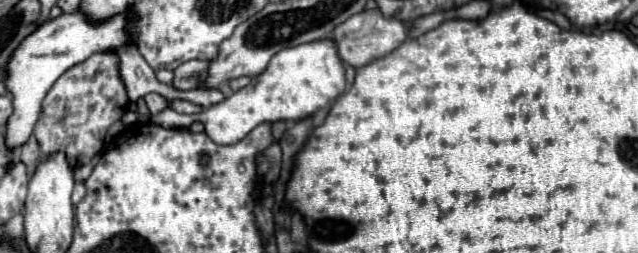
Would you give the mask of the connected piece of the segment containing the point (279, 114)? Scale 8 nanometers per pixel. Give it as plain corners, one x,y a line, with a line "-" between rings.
323,39
317,43
303,43
297,47
289,47
279,51
267,65
267,69
257,75
247,87
235,91
231,97
221,103
203,109
197,115
179,115
173,109
163,109
159,115
151,117
153,123
161,127
177,127
189,129
193,121
201,121
205,125
205,133
217,145
233,145
245,139
249,131
259,127
261,123
275,121
301,121
311,117
315,111
325,107
329,101
339,97
345,89
345,65
337,55
337,47
331,39

